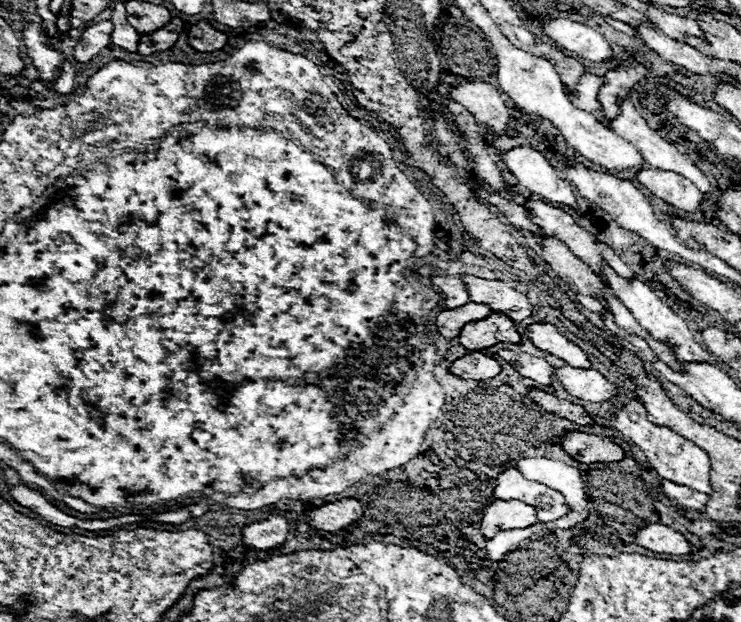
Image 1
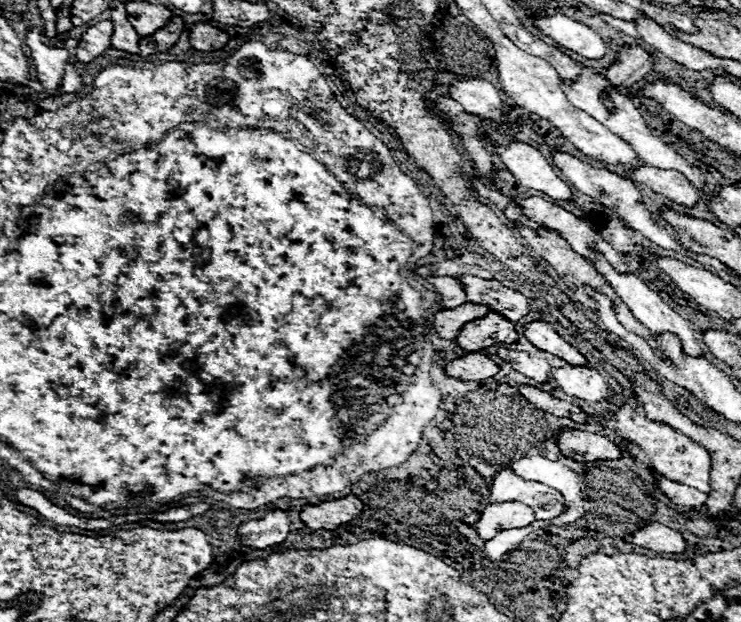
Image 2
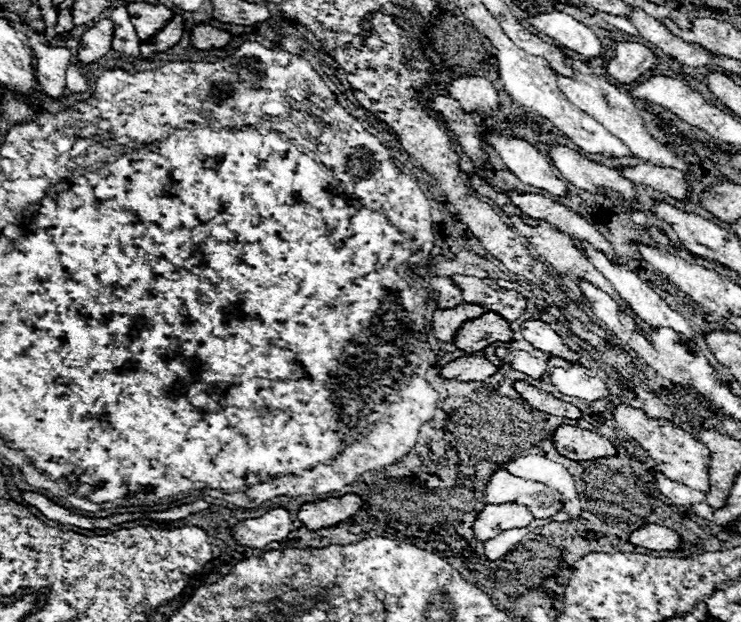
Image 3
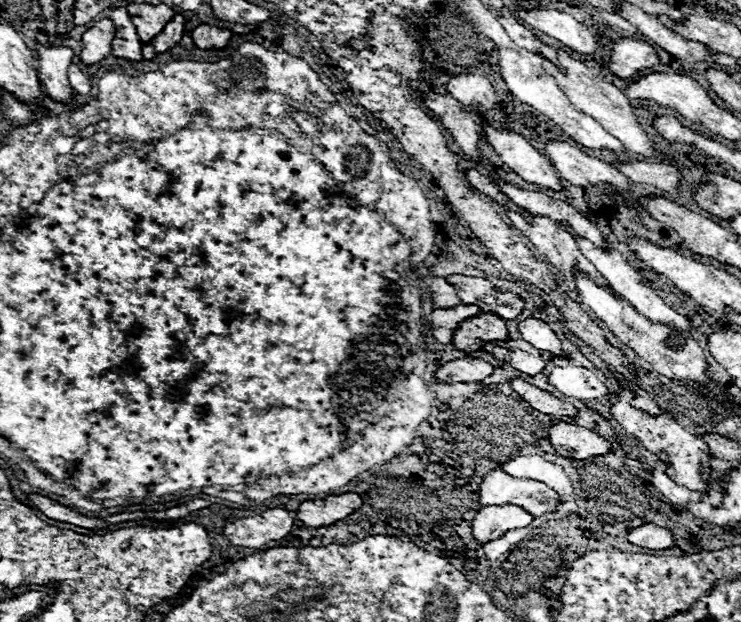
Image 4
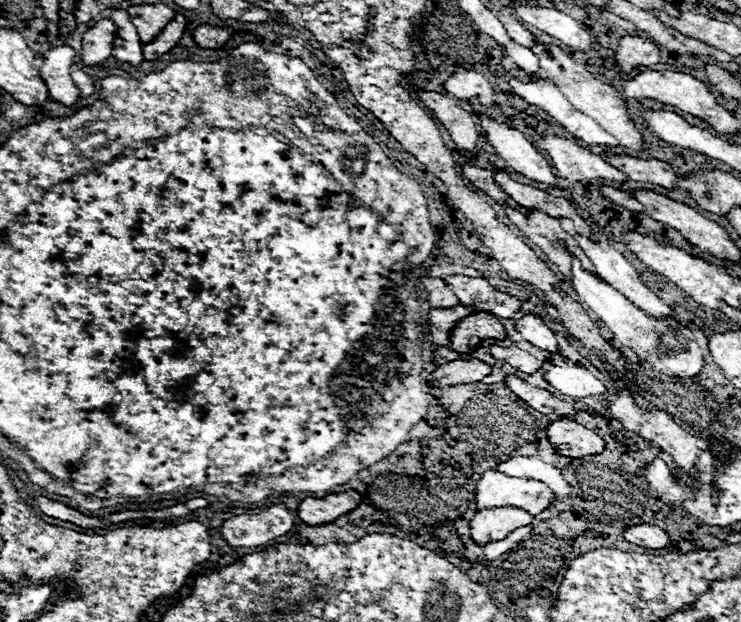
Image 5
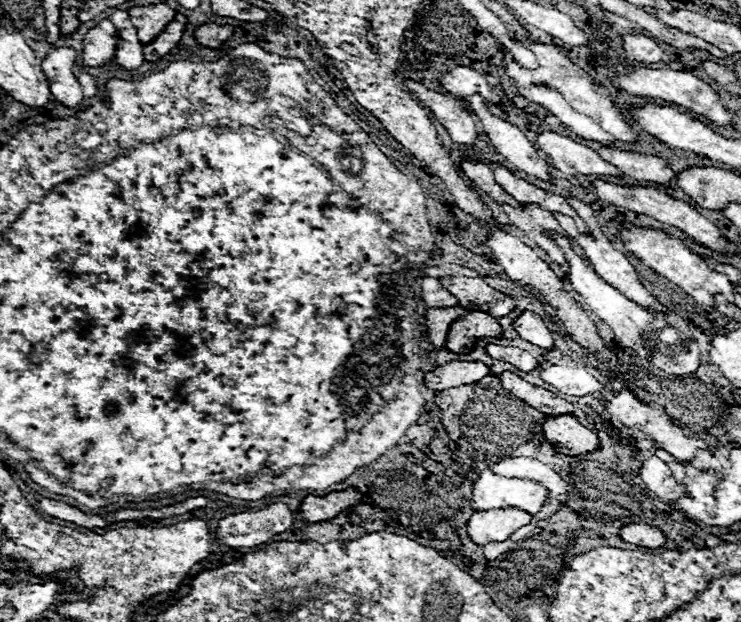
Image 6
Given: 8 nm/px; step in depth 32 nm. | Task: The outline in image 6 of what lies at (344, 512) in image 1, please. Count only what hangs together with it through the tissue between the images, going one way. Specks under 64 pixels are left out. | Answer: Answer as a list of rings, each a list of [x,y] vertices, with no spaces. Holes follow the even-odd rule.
[[[354,486],[340,490],[340,492],[330,492],[326,496],[312,496],[310,494],[302,500],[300,512],[310,522],[320,522],[320,520],[334,518],[338,512],[342,512],[348,506],[358,504],[360,498],[362,498],[362,492]]]

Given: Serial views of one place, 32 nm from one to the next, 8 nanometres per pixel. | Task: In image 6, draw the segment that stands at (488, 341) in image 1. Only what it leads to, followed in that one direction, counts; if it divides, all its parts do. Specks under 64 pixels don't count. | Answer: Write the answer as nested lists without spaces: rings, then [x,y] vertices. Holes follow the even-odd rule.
[[[468,312],[466,316],[454,320],[446,338],[446,350],[454,354],[468,354],[474,348],[474,342],[486,336],[502,336],[502,328],[496,318],[488,316],[486,312]]]

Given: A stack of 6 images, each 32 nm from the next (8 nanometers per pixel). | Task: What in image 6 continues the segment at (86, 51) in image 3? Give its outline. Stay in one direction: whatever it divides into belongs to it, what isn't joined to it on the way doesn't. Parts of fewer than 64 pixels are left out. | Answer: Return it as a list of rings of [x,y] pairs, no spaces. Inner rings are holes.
[[[102,20],[96,28],[92,28],[84,36],[84,50],[82,50],[84,66],[96,68],[112,62],[116,56],[116,44],[118,44],[118,30],[110,20]]]

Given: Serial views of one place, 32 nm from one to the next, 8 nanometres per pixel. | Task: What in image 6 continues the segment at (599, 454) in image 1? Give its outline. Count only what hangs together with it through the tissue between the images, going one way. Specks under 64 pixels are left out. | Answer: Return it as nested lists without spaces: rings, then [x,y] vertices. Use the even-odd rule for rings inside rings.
[[[548,416],[544,420],[544,438],[562,454],[578,456],[598,448],[594,432],[584,428],[576,416]]]

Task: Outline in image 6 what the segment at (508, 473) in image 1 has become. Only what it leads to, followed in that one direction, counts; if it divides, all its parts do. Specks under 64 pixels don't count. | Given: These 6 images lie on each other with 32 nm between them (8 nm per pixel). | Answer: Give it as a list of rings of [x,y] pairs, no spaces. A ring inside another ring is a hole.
[[[490,470],[480,472],[472,484],[472,508],[478,512],[492,508],[520,508],[528,514],[536,514],[546,498],[544,486],[520,480],[496,476]]]

